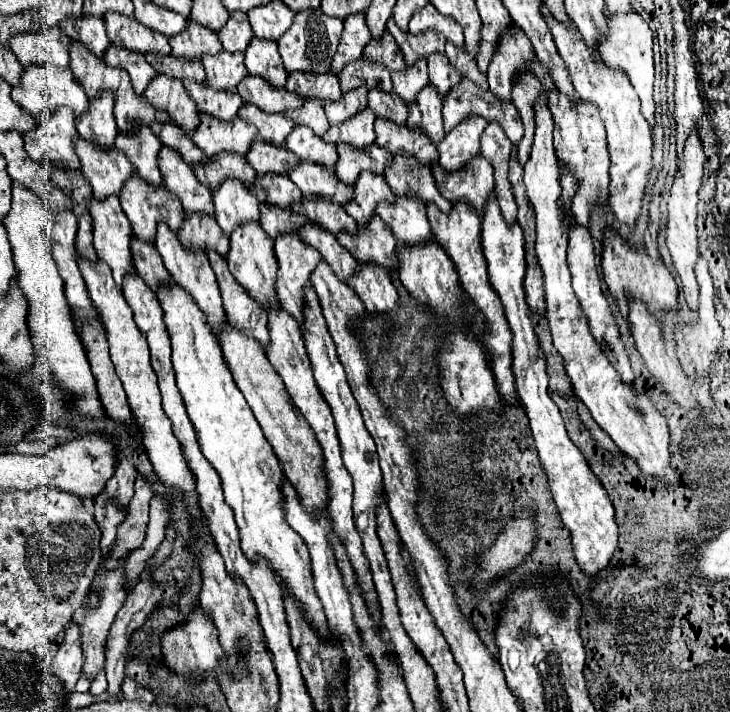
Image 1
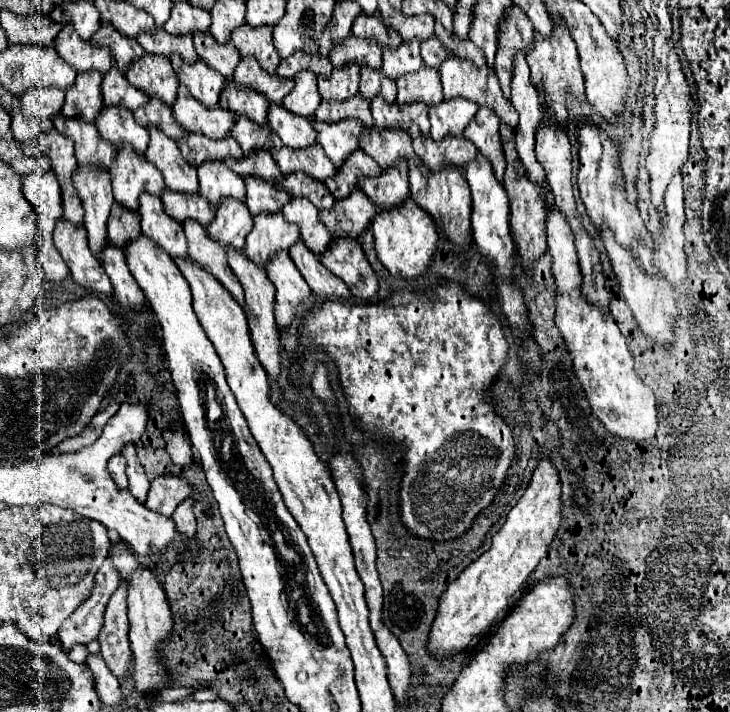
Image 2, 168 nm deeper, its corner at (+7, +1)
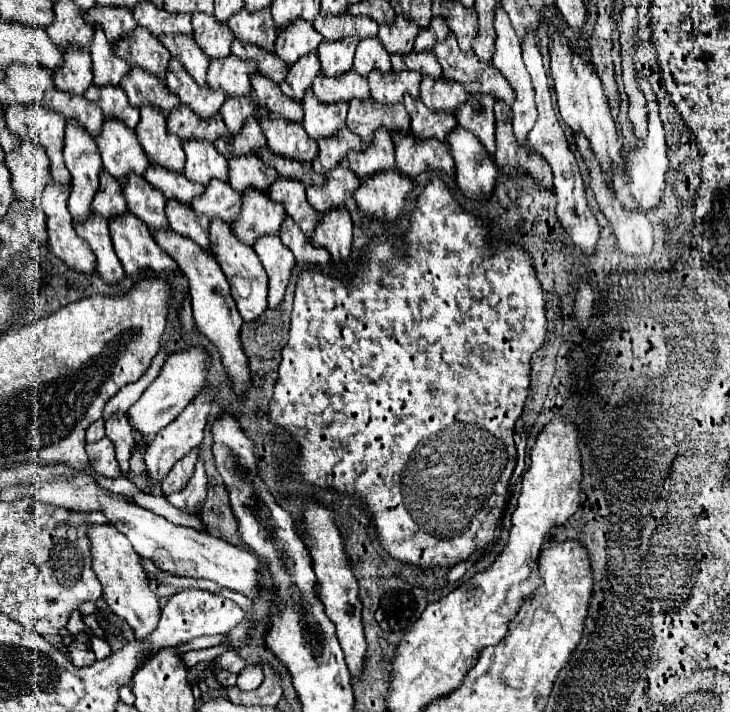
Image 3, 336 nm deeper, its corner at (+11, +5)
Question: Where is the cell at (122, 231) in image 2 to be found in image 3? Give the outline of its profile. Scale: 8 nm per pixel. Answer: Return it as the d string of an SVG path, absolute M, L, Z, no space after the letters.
M108 172L100 174L100 190L98 190L92 206L94 206L94 212L106 220L128 212L128 206L124 202L124 194L122 194L122 184L116 178L112 178Z

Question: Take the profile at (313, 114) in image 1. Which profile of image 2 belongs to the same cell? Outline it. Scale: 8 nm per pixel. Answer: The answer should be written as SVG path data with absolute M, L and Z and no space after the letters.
M302 70L300 74L296 74L294 82L296 86L288 96L284 96L282 106L294 114L312 118L322 100L316 86L316 74L312 74L310 70Z

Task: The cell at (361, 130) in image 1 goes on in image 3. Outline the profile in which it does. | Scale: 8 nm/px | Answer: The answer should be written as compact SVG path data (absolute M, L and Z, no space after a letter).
M354 70L350 74L342 74L340 78L326 78L324 74L318 74L312 90L318 98L318 102L332 104L332 102L350 102L352 98L360 98L362 102L370 98L368 82Z

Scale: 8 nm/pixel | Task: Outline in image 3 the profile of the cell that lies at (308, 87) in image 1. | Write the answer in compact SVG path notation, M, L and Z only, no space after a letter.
M298 20L276 38L276 54L280 60L292 66L298 58L318 50L320 42L324 42L324 38L316 34L314 26L304 20Z

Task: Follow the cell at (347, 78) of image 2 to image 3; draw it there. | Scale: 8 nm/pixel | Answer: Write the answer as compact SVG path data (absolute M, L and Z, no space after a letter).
M344 38L342 42L322 42L318 46L322 72L330 78L338 78L340 74L350 72L356 44L358 44L358 38Z

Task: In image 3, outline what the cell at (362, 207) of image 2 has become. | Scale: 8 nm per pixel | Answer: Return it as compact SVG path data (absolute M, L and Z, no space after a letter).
M340 164L336 166L336 170L332 170L326 176L322 188L310 186L306 194L308 194L308 202L316 208L316 212L324 214L334 208L344 208L346 198L354 194L358 188L360 188L360 178L356 178L356 174L352 174L350 168Z

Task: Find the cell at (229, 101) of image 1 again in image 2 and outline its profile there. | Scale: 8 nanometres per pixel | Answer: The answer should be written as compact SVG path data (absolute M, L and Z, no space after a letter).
M172 54L170 60L178 80L188 86L188 90L196 100L200 100L208 108L218 104L220 92L226 82L224 76L220 76L216 70L206 66L202 60L196 60L194 64L186 64L184 60L180 60L180 54Z

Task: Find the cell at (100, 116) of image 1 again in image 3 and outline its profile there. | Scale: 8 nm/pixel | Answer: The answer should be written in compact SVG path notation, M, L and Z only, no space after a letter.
M70 48L64 52L62 66L54 72L54 84L62 92L72 92L82 96L92 84L92 60L86 50Z

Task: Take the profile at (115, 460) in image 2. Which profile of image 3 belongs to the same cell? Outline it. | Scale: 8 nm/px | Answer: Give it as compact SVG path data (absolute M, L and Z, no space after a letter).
M104 436L102 440L98 442L92 442L92 444L86 444L86 454L88 454L88 460L92 464L92 468L102 474L102 476L110 476L110 478L118 478L122 476L120 472L120 466L116 462L116 450L112 446L112 442Z

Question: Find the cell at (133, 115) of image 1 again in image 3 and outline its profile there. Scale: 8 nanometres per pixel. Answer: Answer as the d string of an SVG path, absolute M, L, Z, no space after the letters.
M96 26L94 40L90 44L90 56L92 56L92 72L94 72L94 84L96 86L118 86L124 76L128 76L130 66L114 54L112 44L106 40L100 26Z

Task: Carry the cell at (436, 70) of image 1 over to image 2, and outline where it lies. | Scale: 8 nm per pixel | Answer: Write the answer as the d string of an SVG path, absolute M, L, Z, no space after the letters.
M432 36L428 42L422 42L422 58L424 64L432 68L440 68L440 62L448 58L448 50L442 46L442 42L436 36Z

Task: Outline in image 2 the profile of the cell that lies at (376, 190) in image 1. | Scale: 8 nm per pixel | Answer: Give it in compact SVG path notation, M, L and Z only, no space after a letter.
M356 150L344 160L336 176L326 178L324 184L336 200L342 200L356 188L360 176L376 176L376 174L380 174L380 166L376 166L376 162L368 154L364 154L362 150Z

